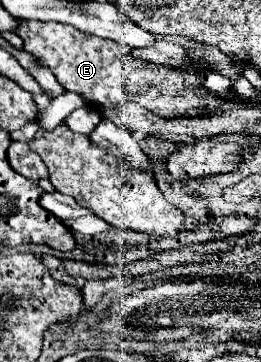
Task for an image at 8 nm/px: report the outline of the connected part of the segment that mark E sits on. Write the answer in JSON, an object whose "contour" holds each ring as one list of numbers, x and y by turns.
{"contour":[[19,20,17,34,23,38,23,48,35,54,43,64,51,68,57,76,57,82,65,90,81,92,85,100,91,104,109,108,125,102,139,102,143,108,151,110,151,114,161,118,175,116,205,116,211,114,213,108,219,106,217,94,209,92,199,76,191,76,171,66,157,66,131,56,127,46,115,44,113,40,103,40,93,34,79,32,67,24,55,22,35,22,35,20]]}

